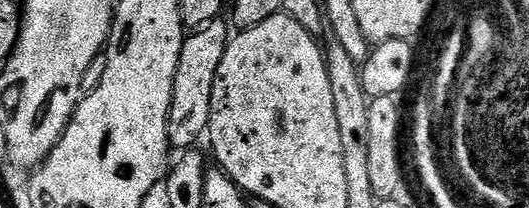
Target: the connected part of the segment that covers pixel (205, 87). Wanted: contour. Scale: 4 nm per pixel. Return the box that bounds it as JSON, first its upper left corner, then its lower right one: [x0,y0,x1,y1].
[167,20,229,147]

